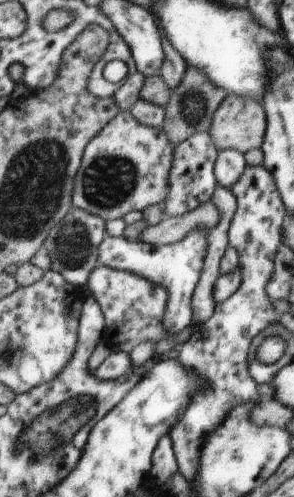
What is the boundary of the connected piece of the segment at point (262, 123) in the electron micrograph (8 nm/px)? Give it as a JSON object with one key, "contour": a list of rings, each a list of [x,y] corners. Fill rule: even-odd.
{"contour":[[[228,95],[220,104],[213,117],[208,134],[219,150],[235,149],[242,155],[251,149],[261,149],[267,130],[267,117],[262,102],[248,100],[246,97]]]}

